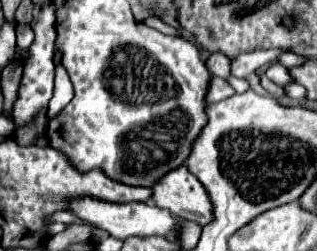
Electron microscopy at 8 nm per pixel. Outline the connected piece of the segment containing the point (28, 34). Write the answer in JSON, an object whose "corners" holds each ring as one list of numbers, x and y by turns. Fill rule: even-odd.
{"corners":[[18,24,16,26,16,46,21,49,30,47,34,41,34,32,29,25]]}

